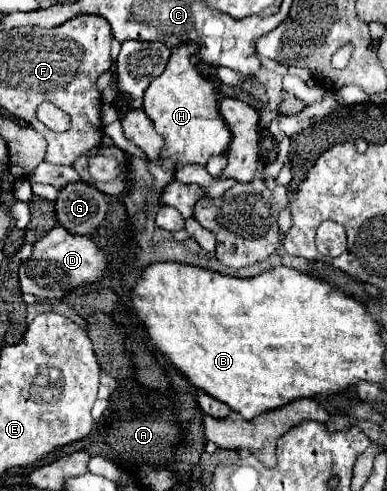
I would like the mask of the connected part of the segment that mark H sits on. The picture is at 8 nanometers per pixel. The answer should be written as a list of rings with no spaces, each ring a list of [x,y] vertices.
[[[181,44],[171,50],[167,70],[151,82],[147,94],[143,96],[143,110],[149,114],[157,134],[161,134],[165,142],[159,154],[159,164],[173,176],[187,164],[207,166],[211,156],[225,156],[231,142],[231,132],[219,114],[215,90],[195,68],[195,50],[195,44]]]

